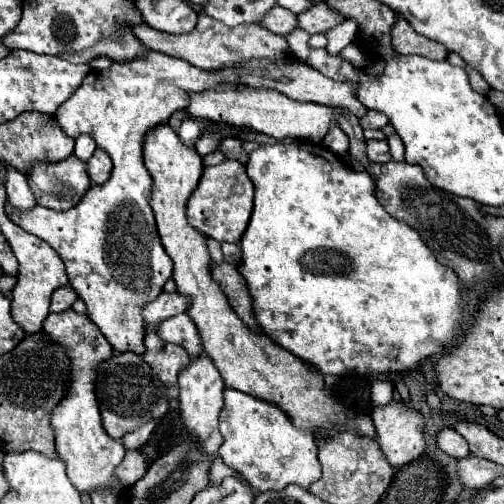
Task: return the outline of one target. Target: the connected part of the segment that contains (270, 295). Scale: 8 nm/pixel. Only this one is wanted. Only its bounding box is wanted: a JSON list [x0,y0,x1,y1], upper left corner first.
[239,141,465,376]

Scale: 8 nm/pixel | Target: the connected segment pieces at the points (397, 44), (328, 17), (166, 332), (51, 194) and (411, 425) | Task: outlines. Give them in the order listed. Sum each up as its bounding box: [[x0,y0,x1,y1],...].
[[391,18,449,62],[297,4,343,34],[157,314,203,356],[27,156,91,210],[371,402,423,468]]

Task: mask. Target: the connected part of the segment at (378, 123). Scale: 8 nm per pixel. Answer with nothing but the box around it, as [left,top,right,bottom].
[361,110,389,128]

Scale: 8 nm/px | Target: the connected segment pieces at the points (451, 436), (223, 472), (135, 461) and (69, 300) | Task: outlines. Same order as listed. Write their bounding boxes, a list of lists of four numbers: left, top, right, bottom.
[[437,428,471,460],[209,456,239,484],[119,452,149,486],[51,284,77,312]]

